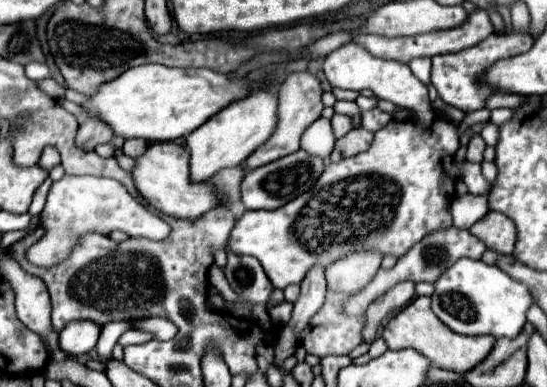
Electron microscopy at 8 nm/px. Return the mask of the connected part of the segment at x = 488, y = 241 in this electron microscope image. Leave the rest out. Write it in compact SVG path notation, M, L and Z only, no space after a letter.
M489 211L469 231L475 237L479 237L487 245L487 249L493 249L501 255L511 255L515 249L517 241L515 223L511 223L511 219L507 219L507 215L503 213Z

